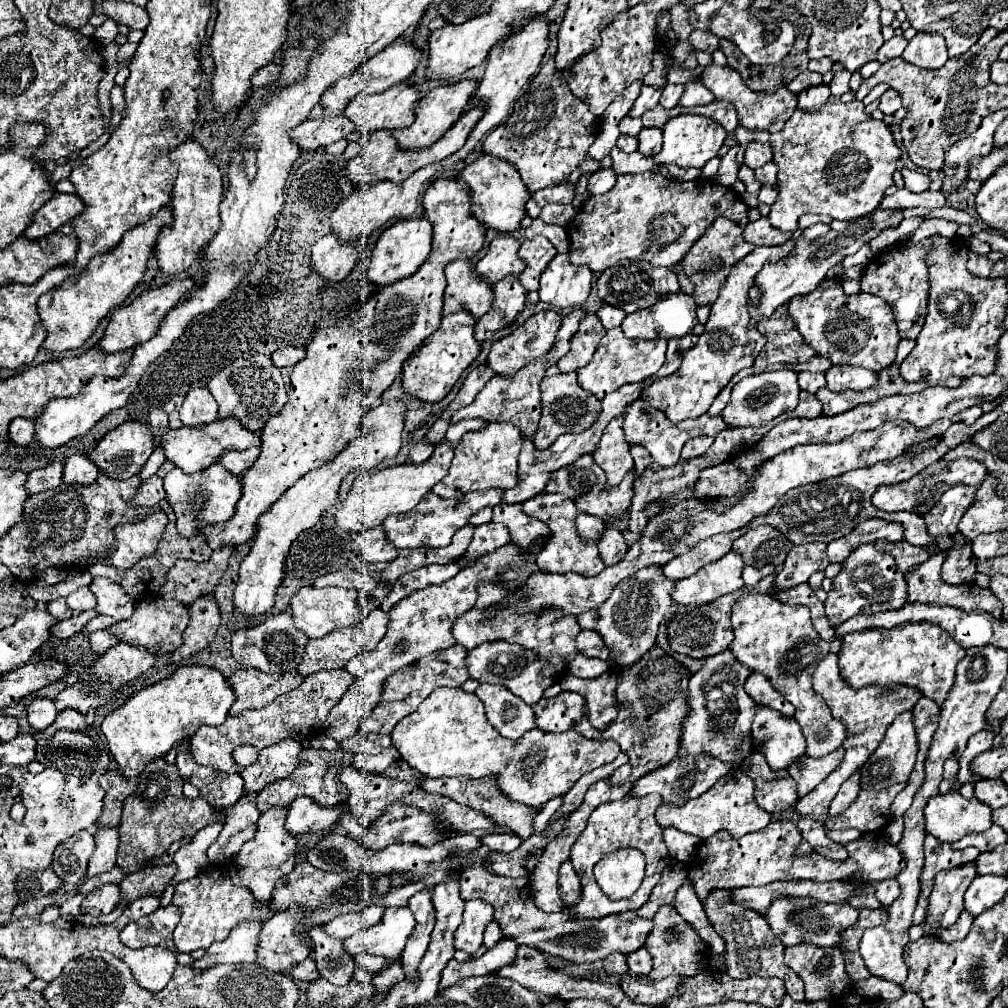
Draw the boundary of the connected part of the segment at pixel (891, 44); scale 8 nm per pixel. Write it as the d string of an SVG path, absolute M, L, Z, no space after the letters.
M895 35L893 39L885 41L883 47L877 51L877 61L879 61L879 63L885 63L885 61L891 61L891 59L895 59L895 57L901 57L903 49L907 47L907 43L909 43L909 41L907 41L903 35Z

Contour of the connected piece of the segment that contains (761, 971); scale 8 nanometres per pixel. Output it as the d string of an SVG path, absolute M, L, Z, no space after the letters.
M715 889L705 897L703 909L713 925L713 929L725 939L727 945L727 975L733 979L745 979L745 977L779 977L787 985L787 993L795 1001L803 1001L803 981L783 963L783 951L785 945L773 935L763 915L759 915L753 909L745 909L743 905L737 905L735 901L729 901L733 897L733 889Z

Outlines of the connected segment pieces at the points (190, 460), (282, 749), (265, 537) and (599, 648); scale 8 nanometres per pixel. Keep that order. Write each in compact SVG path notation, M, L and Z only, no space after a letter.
M227 417L227 419L219 419L215 423L201 425L201 427L169 429L163 435L161 447L163 447L165 457L169 461L173 461L185 473L195 473L195 471L201 471L201 469L217 463L219 461L219 455L223 451L229 451L229 449L243 451L243 449L249 449L249 447L257 447L259 443L261 443L261 435L259 433L251 433L249 429L245 429L241 425L241 421L237 421L237 417Z
M285 739L277 745L261 749L259 759L253 765L243 767L239 771L239 775L245 781L245 791L259 793L267 785L289 777L297 769L301 751L303 747L295 739Z
M389 399L385 403L377 403L365 417L363 417L363 433L355 439L351 439L345 449L335 455L327 465L309 471L305 477L301 477L293 487L287 489L287 493L271 505L269 511L265 511L259 517L257 523L257 535L253 539L249 555L241 561L239 567L239 581L233 593L233 605L235 613L249 619L267 613L275 605L275 593L277 587L283 581L283 563L289 553L291 543L295 537L315 525L321 517L321 513L337 503L337 489L341 485L341 479L353 471L355 467L367 467L367 471L379 467L383 461L393 459L399 453L401 447L401 431L403 431L403 413L405 405L399 399Z
M585 629L585 631L579 633L577 649L579 649L581 655L587 655L587 657L599 657L599 659L609 657L609 649L605 649L605 643L601 641L601 635L593 633L591 629Z

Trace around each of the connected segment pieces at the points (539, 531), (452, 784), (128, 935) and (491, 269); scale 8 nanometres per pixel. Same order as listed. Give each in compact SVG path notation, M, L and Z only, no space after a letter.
M501 503L493 507L493 523L503 523L511 533L511 541L521 547L531 545L539 535L549 535L549 527L543 521L525 515L519 503L515 505Z
M421 775L421 789L429 791L429 793L439 793L439 795L447 795L453 797L453 801L469 805L481 813L485 813L497 827L507 827L513 833L517 833L521 839L527 839L533 835L533 819L537 817L537 813L541 811L541 807L531 807L531 805L521 805L519 801L509 801L509 797L505 797L505 793L501 793L501 789L497 789L497 781L493 781L493 777L481 777L481 779L473 779L473 777L457 777L457 779L431 779Z
M175 905L161 907L151 915L141 917L139 921L127 923L127 927L121 931L121 941L132 949L146 946L159 946L171 949L177 955L177 963L189 963L193 965L193 957L179 953L173 945L173 929L177 927L177 921L181 917L181 911Z
M497 235L487 253L475 263L477 275L489 285L501 281L507 275L519 275L525 269L525 263L519 259L519 241L513 235Z

